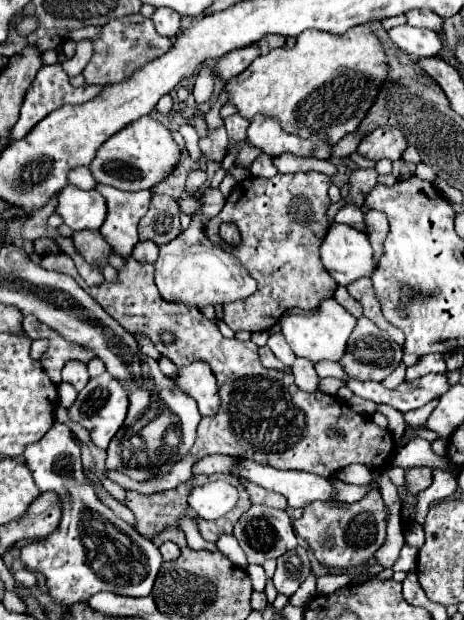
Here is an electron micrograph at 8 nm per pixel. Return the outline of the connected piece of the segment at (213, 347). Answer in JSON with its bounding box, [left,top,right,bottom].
[41,252,393,494]

